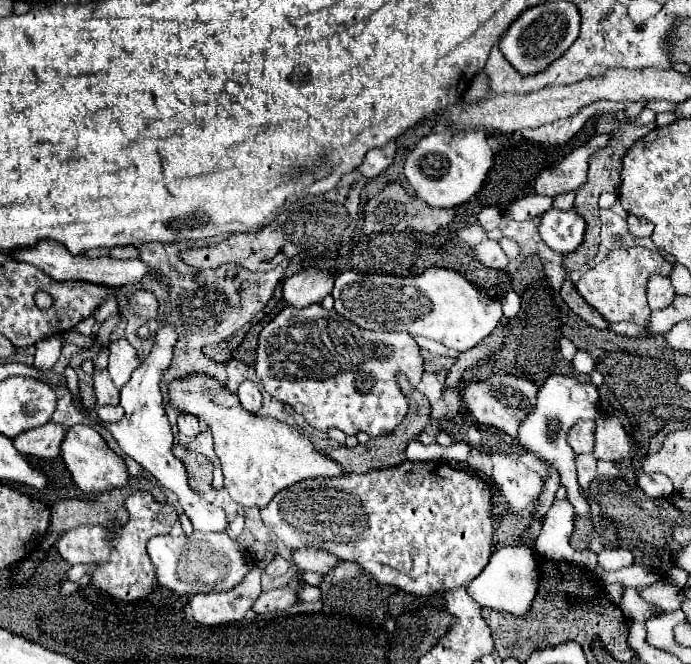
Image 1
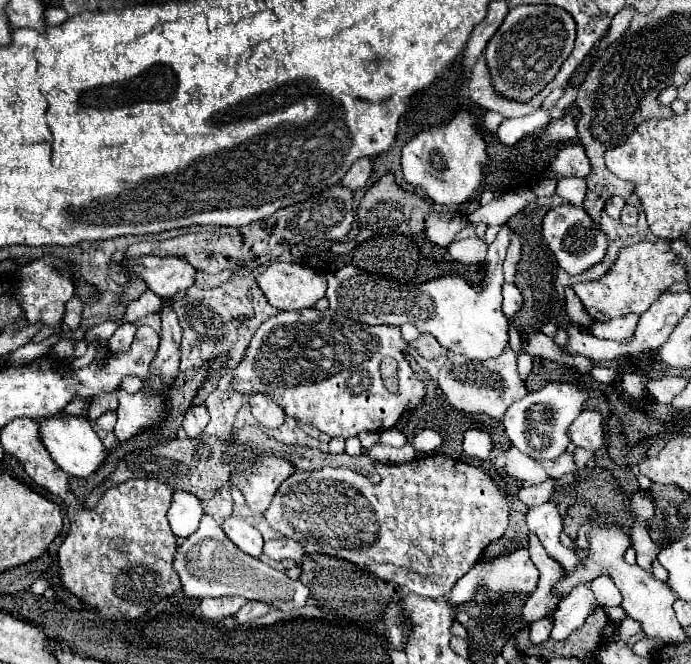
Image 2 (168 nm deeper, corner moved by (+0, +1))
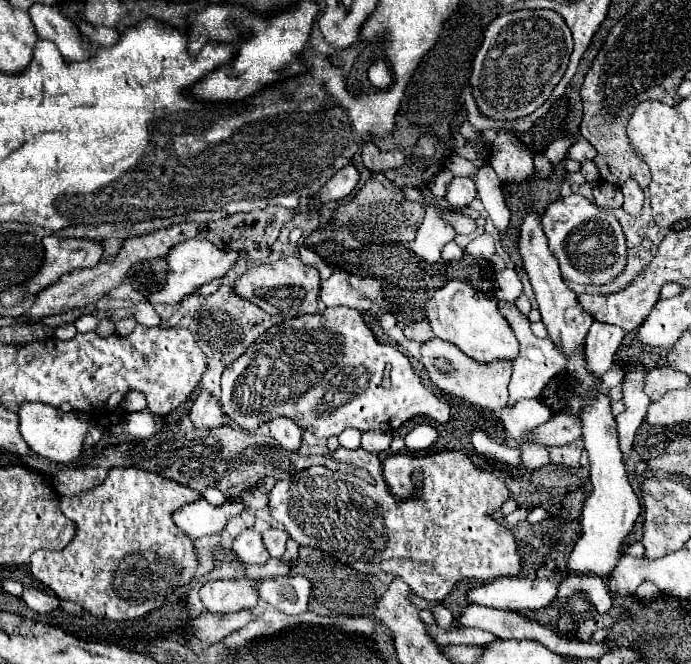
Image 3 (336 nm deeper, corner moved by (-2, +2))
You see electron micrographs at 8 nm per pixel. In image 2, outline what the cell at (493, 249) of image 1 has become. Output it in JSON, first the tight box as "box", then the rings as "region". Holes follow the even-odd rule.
{"box":[448,237,488,265],"region":[[[468,237],[468,239],[462,239],[462,241],[454,241],[450,247],[448,247],[450,255],[460,261],[460,263],[466,263],[466,265],[478,265],[478,263],[484,263],[486,259],[486,251],[488,251],[488,245],[484,239],[480,237]]]}

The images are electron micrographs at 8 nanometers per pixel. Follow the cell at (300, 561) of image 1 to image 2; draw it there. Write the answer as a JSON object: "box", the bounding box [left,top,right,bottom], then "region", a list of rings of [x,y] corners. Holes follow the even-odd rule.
{"box":[264,537,306,563],"region":[[[280,537],[280,539],[272,539],[272,541],[264,543],[264,555],[274,561],[292,559],[292,561],[300,563],[306,557],[306,549],[300,543],[296,543],[294,539]]]}

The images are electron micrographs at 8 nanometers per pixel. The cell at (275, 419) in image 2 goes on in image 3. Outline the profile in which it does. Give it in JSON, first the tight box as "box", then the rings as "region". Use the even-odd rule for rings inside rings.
{"box":[268,418,302,452],"region":[[[274,418],[268,422],[268,428],[270,428],[270,436],[276,438],[280,442],[282,448],[290,450],[290,452],[296,452],[302,444],[302,428],[296,426],[290,418]]]}

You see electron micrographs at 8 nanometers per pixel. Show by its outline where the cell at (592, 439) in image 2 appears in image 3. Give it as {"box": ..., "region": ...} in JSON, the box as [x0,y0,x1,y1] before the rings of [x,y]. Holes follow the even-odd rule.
{"box":[526,414,582,446],"region":[[[556,414],[546,424],[534,428],[534,432],[526,432],[526,442],[534,442],[543,446],[563,446],[582,436],[580,418],[572,418],[568,414]]]}

